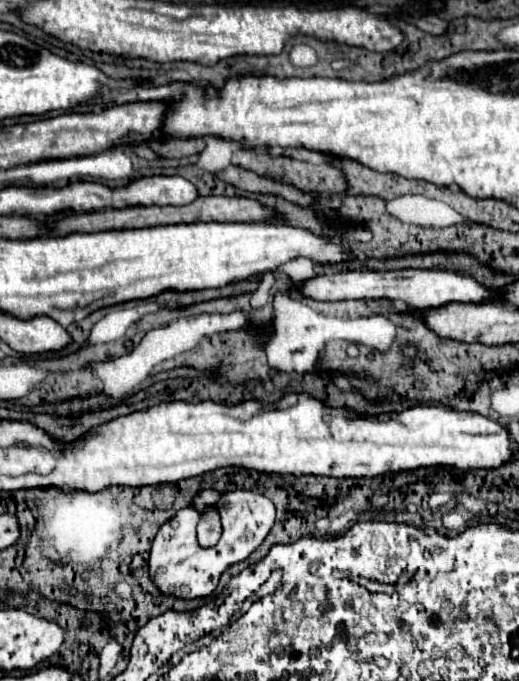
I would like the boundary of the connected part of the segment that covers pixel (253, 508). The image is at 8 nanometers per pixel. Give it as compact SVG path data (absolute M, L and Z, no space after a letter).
M246 490L222 494L216 502L216 510L221 517L222 535L216 546L208 550L198 546L196 540L196 524L200 517L196 506L182 508L174 518L160 526L152 542L148 566L152 582L164 596L176 596L182 600L210 596L216 590L224 570L238 562L244 562L268 536L276 519L275 506L266 496Z

